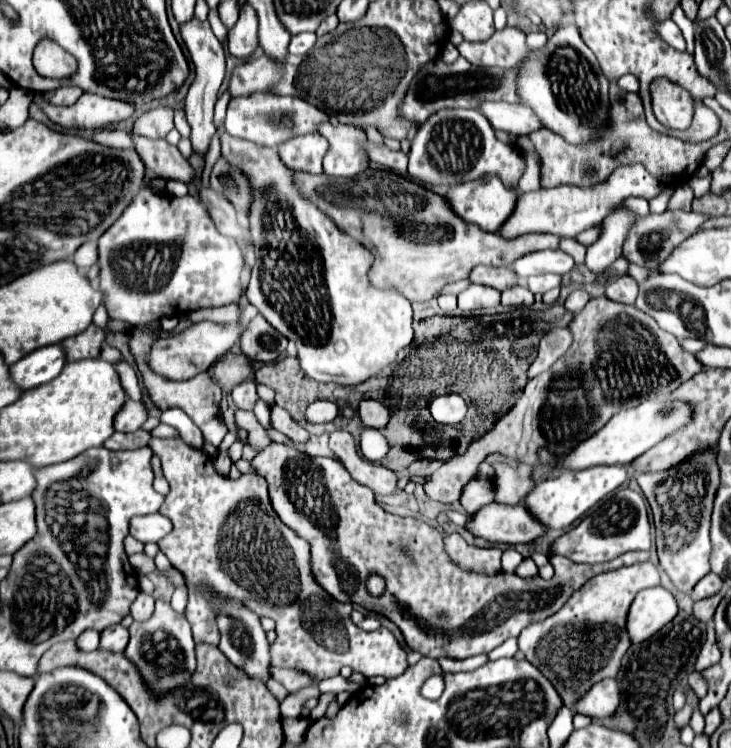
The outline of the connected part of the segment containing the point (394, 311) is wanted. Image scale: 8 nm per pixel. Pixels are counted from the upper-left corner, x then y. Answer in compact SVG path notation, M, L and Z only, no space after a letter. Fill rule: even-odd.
M221 136L221 152L229 164L239 166L251 180L253 186L253 206L249 214L251 234L255 244L255 268L247 288L249 302L265 316L253 318L243 336L241 350L251 360L273 362L287 350L287 342L295 342L297 358L303 372L317 382L335 382L343 386L353 386L369 380L381 372L387 364L395 362L397 352L411 344L411 304L393 290L379 290L369 282L369 266L373 256L357 240L343 234L335 224L307 202L295 188L291 180L291 170L279 160L273 148L251 144L249 140L235 140L233 136Z

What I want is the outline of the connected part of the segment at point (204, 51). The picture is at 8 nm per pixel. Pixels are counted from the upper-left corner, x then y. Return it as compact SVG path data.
M193 18L187 24L181 24L181 38L183 38L183 42L189 50L191 62L195 66L195 78L185 96L185 114L187 114L187 122L191 126L191 146L193 146L193 154L199 154L201 158L205 158L211 138L215 134L213 108L215 108L217 94L219 94L219 88L225 78L225 52L207 20L201 22L201 20Z

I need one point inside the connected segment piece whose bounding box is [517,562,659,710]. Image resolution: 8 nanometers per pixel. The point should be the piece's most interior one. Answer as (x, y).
(584, 642)

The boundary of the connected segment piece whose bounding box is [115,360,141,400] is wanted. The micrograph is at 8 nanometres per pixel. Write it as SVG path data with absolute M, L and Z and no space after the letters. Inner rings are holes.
M125 360L119 362L119 364L115 366L115 370L117 370L117 374L119 374L119 378L121 378L121 384L123 384L125 392L129 394L129 398L141 400L141 386L139 386L139 380L137 380L135 370L133 370Z

